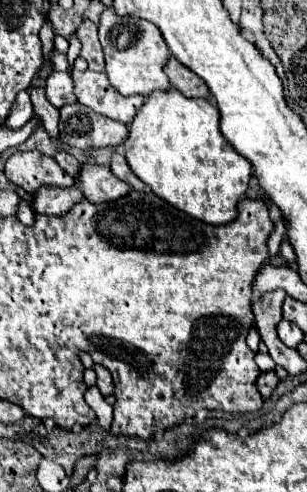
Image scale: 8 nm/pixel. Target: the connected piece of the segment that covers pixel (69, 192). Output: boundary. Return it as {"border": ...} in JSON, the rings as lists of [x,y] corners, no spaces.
{"border":[[[43,185],[31,197],[33,197],[35,213],[43,213],[43,215],[67,213],[67,209],[71,209],[71,205],[75,205],[83,199],[79,189],[73,189],[73,187],[63,189],[63,187],[51,187],[51,185]]]}

